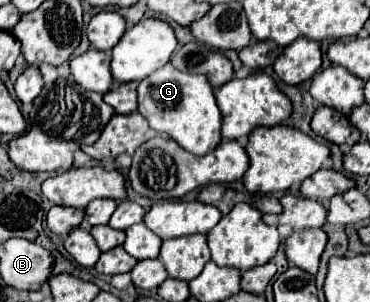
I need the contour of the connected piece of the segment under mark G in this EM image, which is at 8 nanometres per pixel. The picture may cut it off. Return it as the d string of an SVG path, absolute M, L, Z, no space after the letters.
M165 64L151 76L139 82L139 112L157 132L165 132L177 140L181 148L203 156L221 142L221 112L213 98L213 88L203 76L179 72Z

